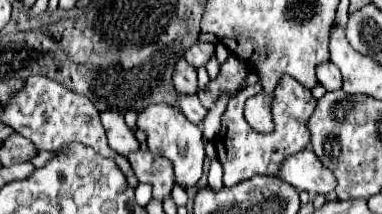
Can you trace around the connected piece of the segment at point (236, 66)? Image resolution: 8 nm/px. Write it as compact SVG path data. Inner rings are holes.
M231 54L231 56L221 64L219 76L217 76L215 80L211 80L205 90L199 90L199 92L197 92L201 104L203 104L205 108L211 108L211 106L215 104L215 100L219 98L221 92L231 92L231 94L239 92L245 76L247 76L247 64L241 62L241 58L237 58L235 54Z

